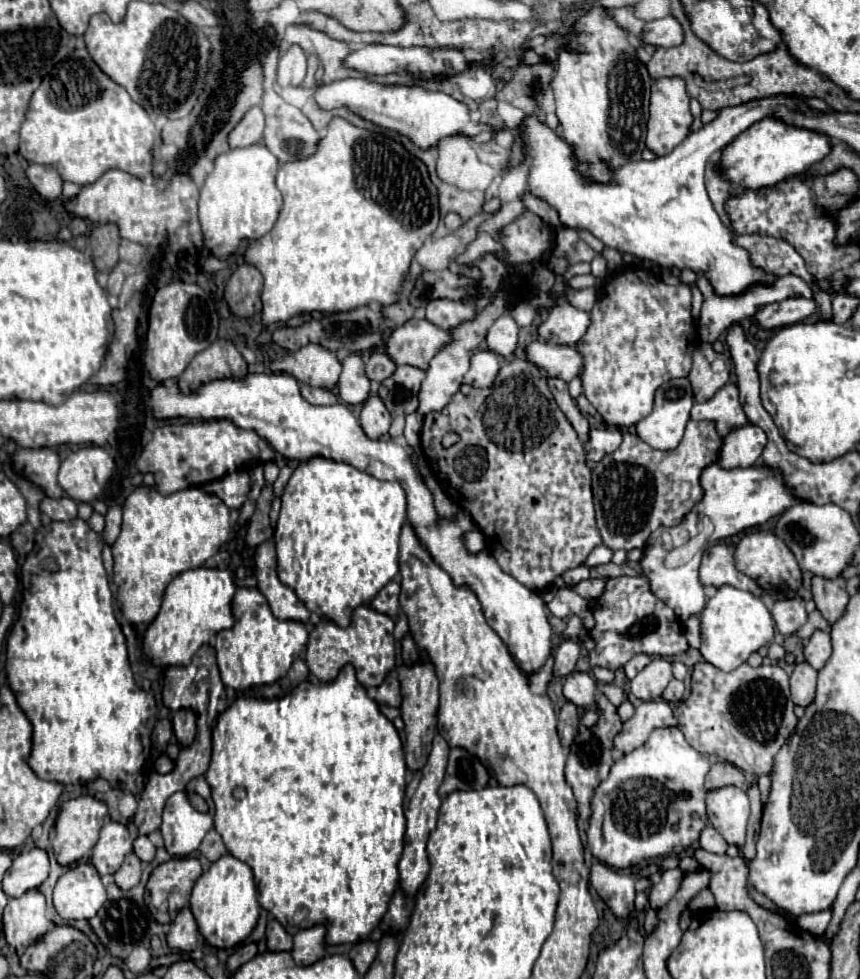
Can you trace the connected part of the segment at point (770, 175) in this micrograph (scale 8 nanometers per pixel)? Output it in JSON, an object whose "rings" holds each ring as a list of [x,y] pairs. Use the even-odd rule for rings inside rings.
{"rings":[[[763,118],[739,134],[731,144],[723,148],[721,172],[741,188],[757,190],[765,186],[775,186],[777,182],[803,174],[813,164],[821,162],[831,152],[831,138],[827,134],[817,134],[817,130],[805,130],[799,126],[789,126],[781,118]]]}

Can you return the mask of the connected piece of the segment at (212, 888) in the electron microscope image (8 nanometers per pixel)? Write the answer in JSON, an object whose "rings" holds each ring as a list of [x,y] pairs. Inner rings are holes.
{"rings":[[[225,854],[223,858],[213,862],[211,868],[203,872],[203,876],[195,882],[195,890],[191,894],[191,910],[201,936],[213,948],[235,948],[237,944],[245,942],[253,932],[261,912],[251,868],[231,854]]]}

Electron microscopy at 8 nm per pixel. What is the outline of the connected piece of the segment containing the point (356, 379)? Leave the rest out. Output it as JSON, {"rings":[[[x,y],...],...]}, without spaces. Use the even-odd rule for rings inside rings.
{"rings":[[[347,354],[341,358],[341,378],[339,378],[339,398],[345,404],[363,404],[369,396],[369,378],[365,374],[365,360],[359,354]]]}

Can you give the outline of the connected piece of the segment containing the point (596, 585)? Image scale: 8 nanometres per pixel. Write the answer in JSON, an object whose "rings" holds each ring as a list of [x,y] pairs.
{"rings":[[[589,578],[589,580],[583,580],[579,584],[573,586],[573,590],[577,594],[581,594],[585,600],[597,600],[603,592],[605,592],[605,580],[599,580],[599,578]]]}

